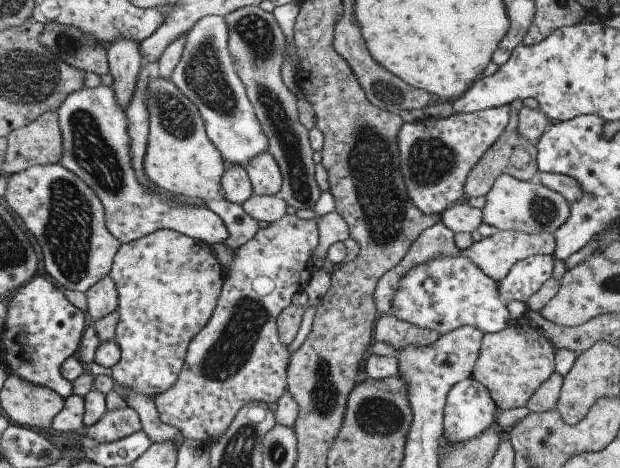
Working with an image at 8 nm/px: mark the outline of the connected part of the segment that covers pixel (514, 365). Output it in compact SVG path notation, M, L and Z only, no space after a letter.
M525 318L511 321L496 333L485 333L471 376L488 388L495 408L500 411L524 407L532 392L553 372L553 345Z

